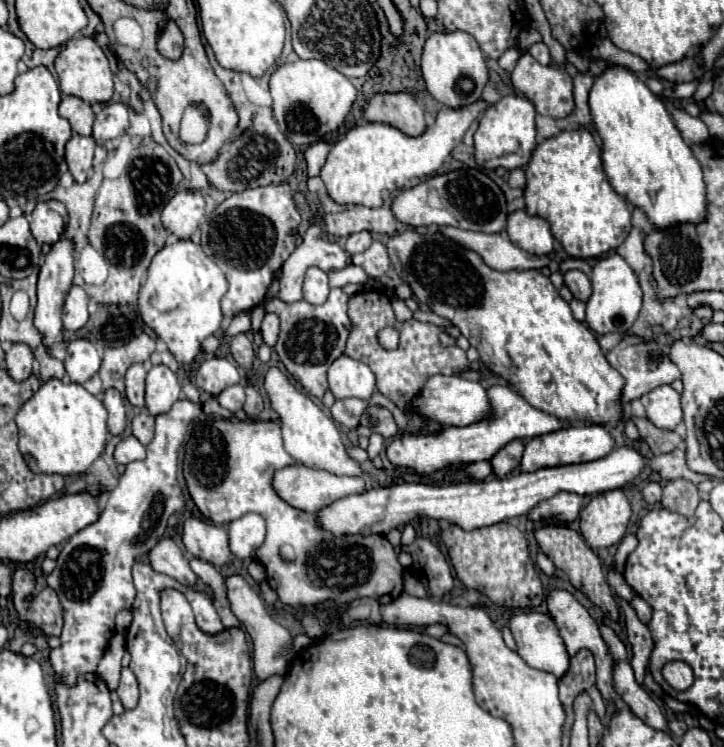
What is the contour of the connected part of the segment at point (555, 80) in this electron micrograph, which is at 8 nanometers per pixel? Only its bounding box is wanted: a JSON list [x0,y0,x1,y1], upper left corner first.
[512,53,574,119]

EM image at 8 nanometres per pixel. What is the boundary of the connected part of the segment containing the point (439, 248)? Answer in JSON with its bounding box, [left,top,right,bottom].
[386,231,624,427]

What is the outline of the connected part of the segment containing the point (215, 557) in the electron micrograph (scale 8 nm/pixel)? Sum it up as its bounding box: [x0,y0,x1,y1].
[182,517,230,565]

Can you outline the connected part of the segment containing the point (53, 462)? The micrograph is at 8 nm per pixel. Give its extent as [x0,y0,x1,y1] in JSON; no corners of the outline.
[16,379,108,475]

